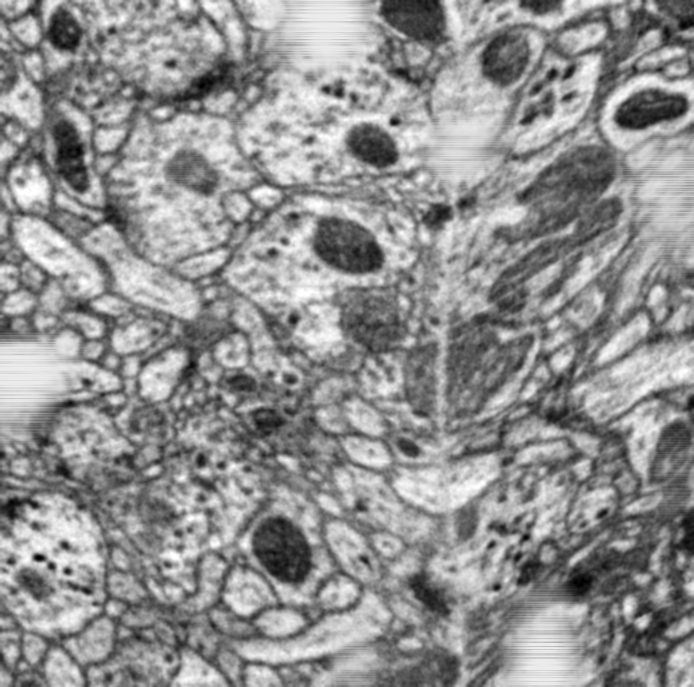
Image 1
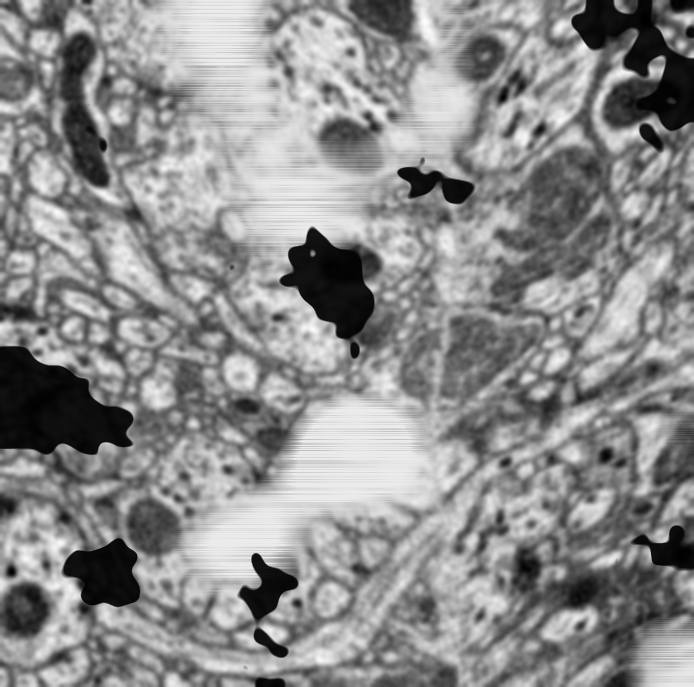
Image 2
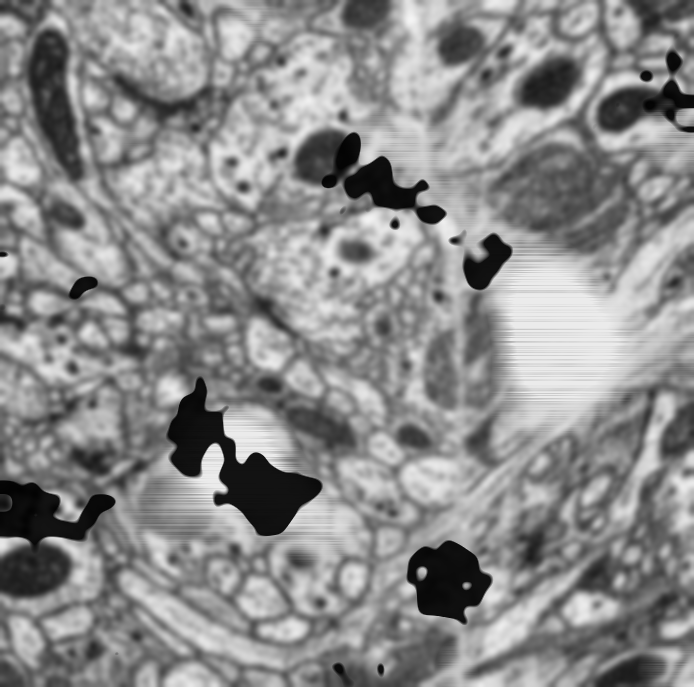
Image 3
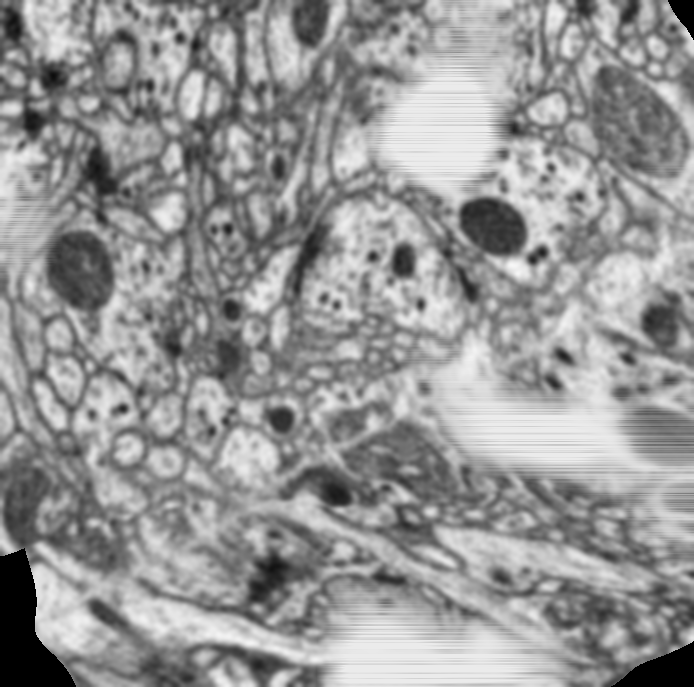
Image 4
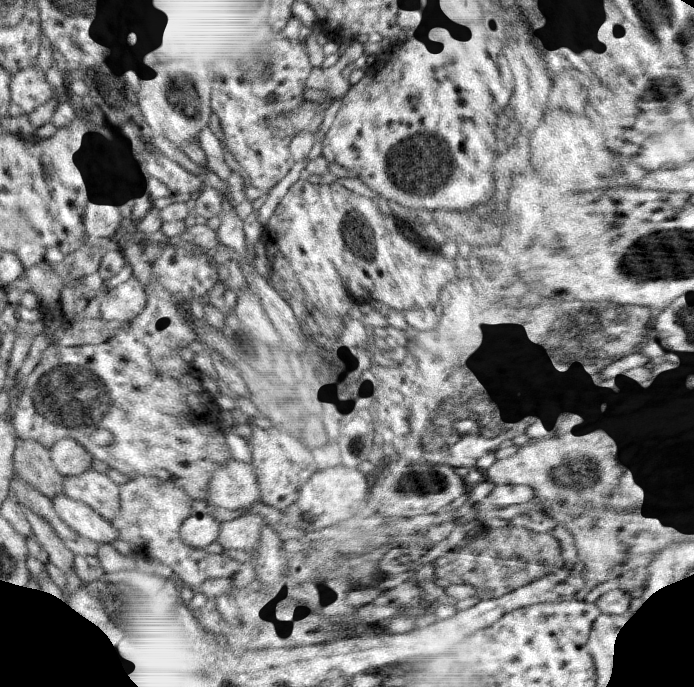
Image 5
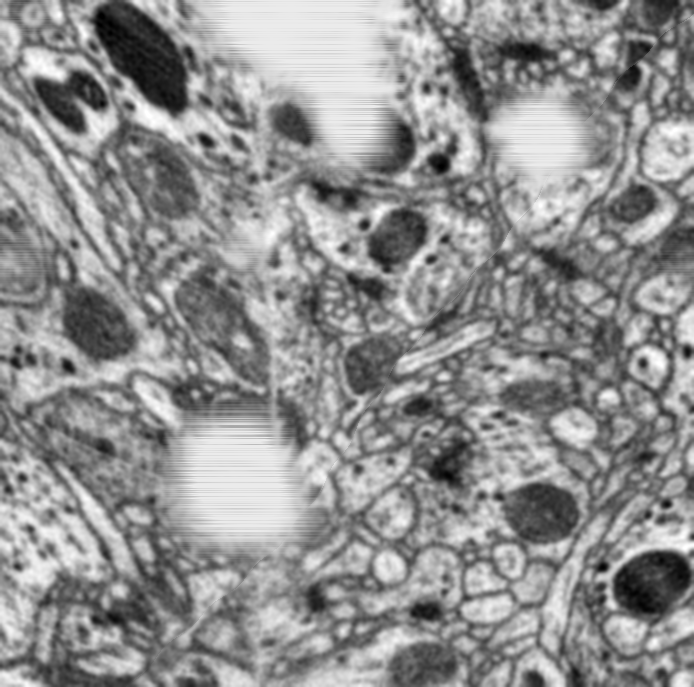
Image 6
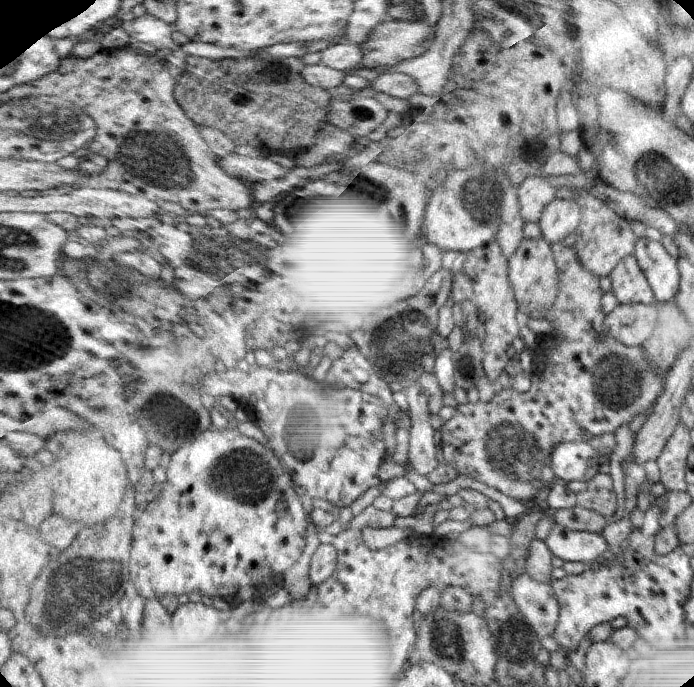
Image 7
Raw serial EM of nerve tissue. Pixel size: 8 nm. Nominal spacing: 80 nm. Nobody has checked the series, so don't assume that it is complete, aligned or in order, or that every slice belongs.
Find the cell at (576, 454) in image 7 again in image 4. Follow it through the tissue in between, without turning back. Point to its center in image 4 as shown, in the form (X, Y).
(168, 212)

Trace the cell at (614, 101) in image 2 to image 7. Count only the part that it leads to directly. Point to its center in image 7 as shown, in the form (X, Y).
(3, 243)

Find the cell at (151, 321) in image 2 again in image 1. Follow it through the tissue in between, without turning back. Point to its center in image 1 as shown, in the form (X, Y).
(137, 337)

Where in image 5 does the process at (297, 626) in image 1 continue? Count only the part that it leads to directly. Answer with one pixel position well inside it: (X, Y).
(77, 516)

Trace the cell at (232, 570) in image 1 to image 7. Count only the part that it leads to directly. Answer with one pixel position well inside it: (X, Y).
(629, 283)

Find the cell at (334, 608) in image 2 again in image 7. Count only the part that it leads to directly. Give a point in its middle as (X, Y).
(560, 218)

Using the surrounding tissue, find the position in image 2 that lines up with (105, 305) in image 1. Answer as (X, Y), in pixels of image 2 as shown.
(119, 296)

